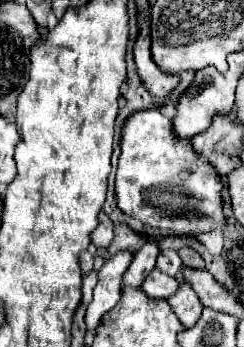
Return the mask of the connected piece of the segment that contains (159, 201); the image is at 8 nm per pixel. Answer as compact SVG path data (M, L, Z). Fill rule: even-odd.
M142 110L132 114L124 124L120 146L122 154L116 172L116 196L118 196L118 208L126 216L138 218L144 226L168 230L180 236L208 234L214 230L222 230L226 226L226 216L222 210L222 194L220 194L222 190L220 174L216 172L216 168L212 168L210 160L204 160L204 156L194 152L190 140L180 140L174 134L172 122L166 116L162 116L158 110ZM156 186L164 186L166 192L154 192ZM176 188L182 188L182 196L176 194Z

